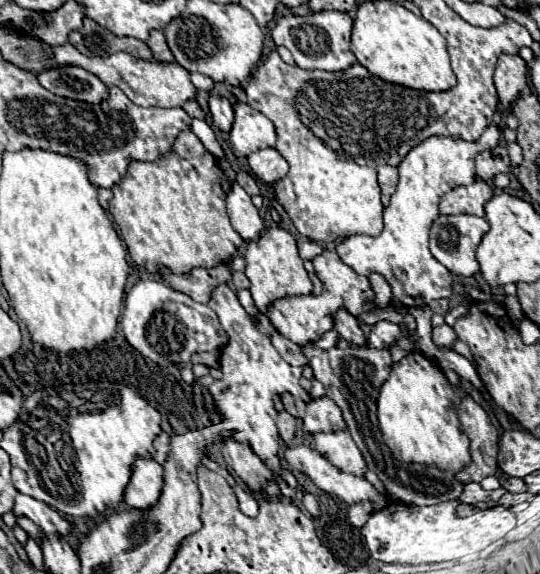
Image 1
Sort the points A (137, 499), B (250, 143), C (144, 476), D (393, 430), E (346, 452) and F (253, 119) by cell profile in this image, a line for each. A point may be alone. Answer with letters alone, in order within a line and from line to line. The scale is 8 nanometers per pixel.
A C
B F
D
E

